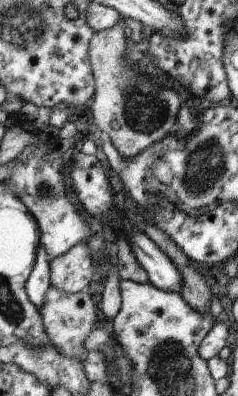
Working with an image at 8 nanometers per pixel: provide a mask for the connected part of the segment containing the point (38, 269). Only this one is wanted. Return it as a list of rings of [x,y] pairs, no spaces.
[[[39,246],[35,254],[34,265],[24,286],[28,301],[34,305],[34,309],[38,313],[40,313],[38,309],[42,307],[42,301],[44,301],[44,293],[50,287],[48,273],[48,261],[50,259],[51,257]]]

